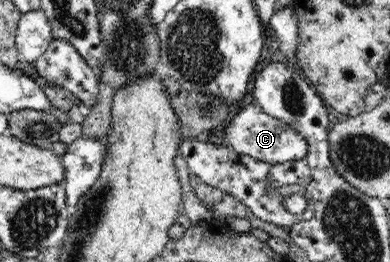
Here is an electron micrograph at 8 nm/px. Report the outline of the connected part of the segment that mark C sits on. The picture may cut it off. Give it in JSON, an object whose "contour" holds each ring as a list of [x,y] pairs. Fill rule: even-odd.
{"contour":[[[249,103],[230,123],[225,124],[221,142],[237,154],[252,156],[255,160],[273,166],[282,162],[298,161],[309,150],[306,138],[287,123],[268,115],[259,106]]]}

